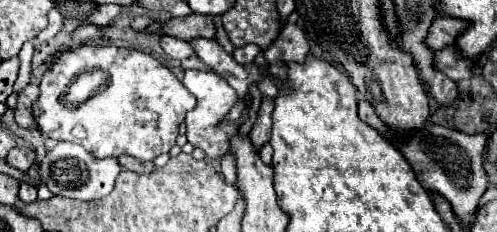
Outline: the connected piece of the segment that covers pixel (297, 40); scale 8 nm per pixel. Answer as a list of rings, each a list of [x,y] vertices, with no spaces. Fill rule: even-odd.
[[[287,23],[279,37],[263,51],[265,61],[271,65],[277,59],[285,59],[295,61],[295,63],[303,63],[305,55],[309,53],[309,43],[305,39],[305,31],[297,25],[297,23]]]

